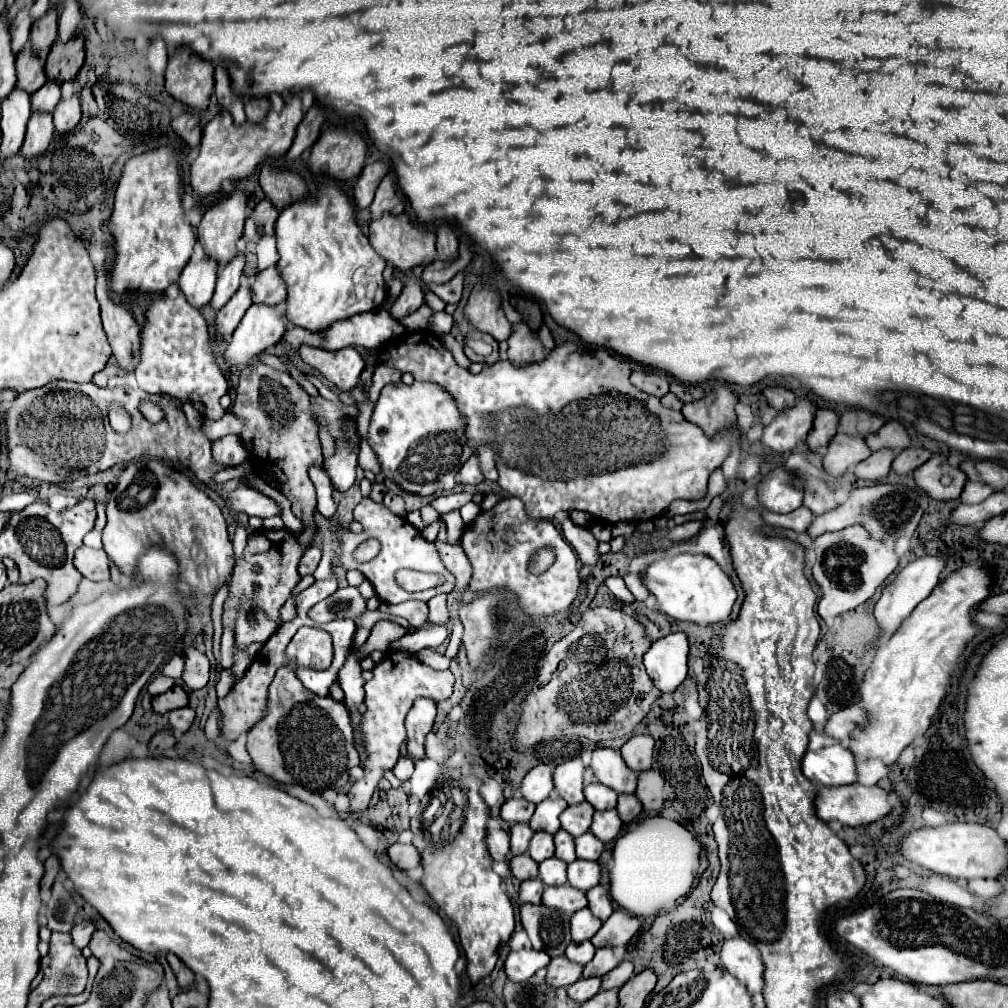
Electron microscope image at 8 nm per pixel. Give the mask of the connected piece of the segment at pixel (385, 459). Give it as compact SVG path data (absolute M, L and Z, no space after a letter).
M419 381L413 385L387 385L375 403L367 443L375 451L381 471L403 491L435 495L453 489L455 477L457 483L463 485L483 483L481 469L477 469L477 455L473 457L473 451L465 443L465 427L459 409L439 385Z

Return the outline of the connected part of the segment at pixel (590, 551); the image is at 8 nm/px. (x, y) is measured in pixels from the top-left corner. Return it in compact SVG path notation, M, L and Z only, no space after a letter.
M569 517L561 523L561 529L563 529L563 535L565 535L567 543L575 549L575 553L579 555L583 565L593 567L599 561L599 551L597 551L597 541L591 535L591 531L575 525Z

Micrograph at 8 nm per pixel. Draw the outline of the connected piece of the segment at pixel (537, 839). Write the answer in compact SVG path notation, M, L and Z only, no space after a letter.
M537 831L537 833L531 837L531 843L529 843L529 855L531 855L533 861L537 861L537 863L553 857L553 855L555 855L553 837L551 837L549 833Z

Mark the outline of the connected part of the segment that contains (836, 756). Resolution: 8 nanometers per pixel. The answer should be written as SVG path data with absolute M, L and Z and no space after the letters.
M839 743L819 751L807 751L801 761L803 775L819 785L849 785L855 783L855 759L851 751Z

